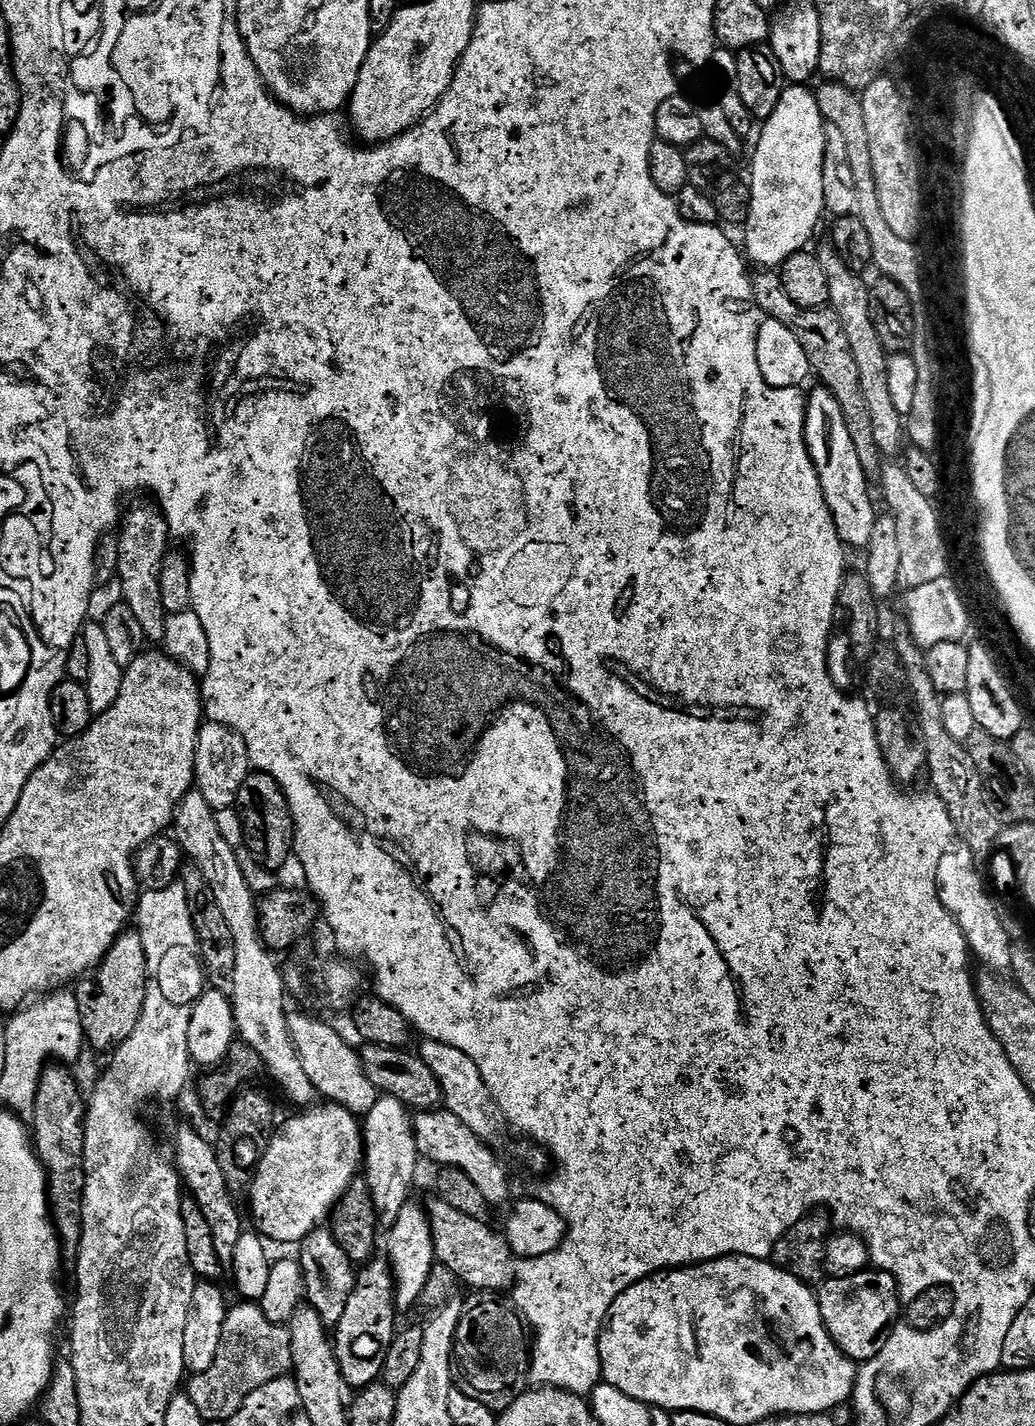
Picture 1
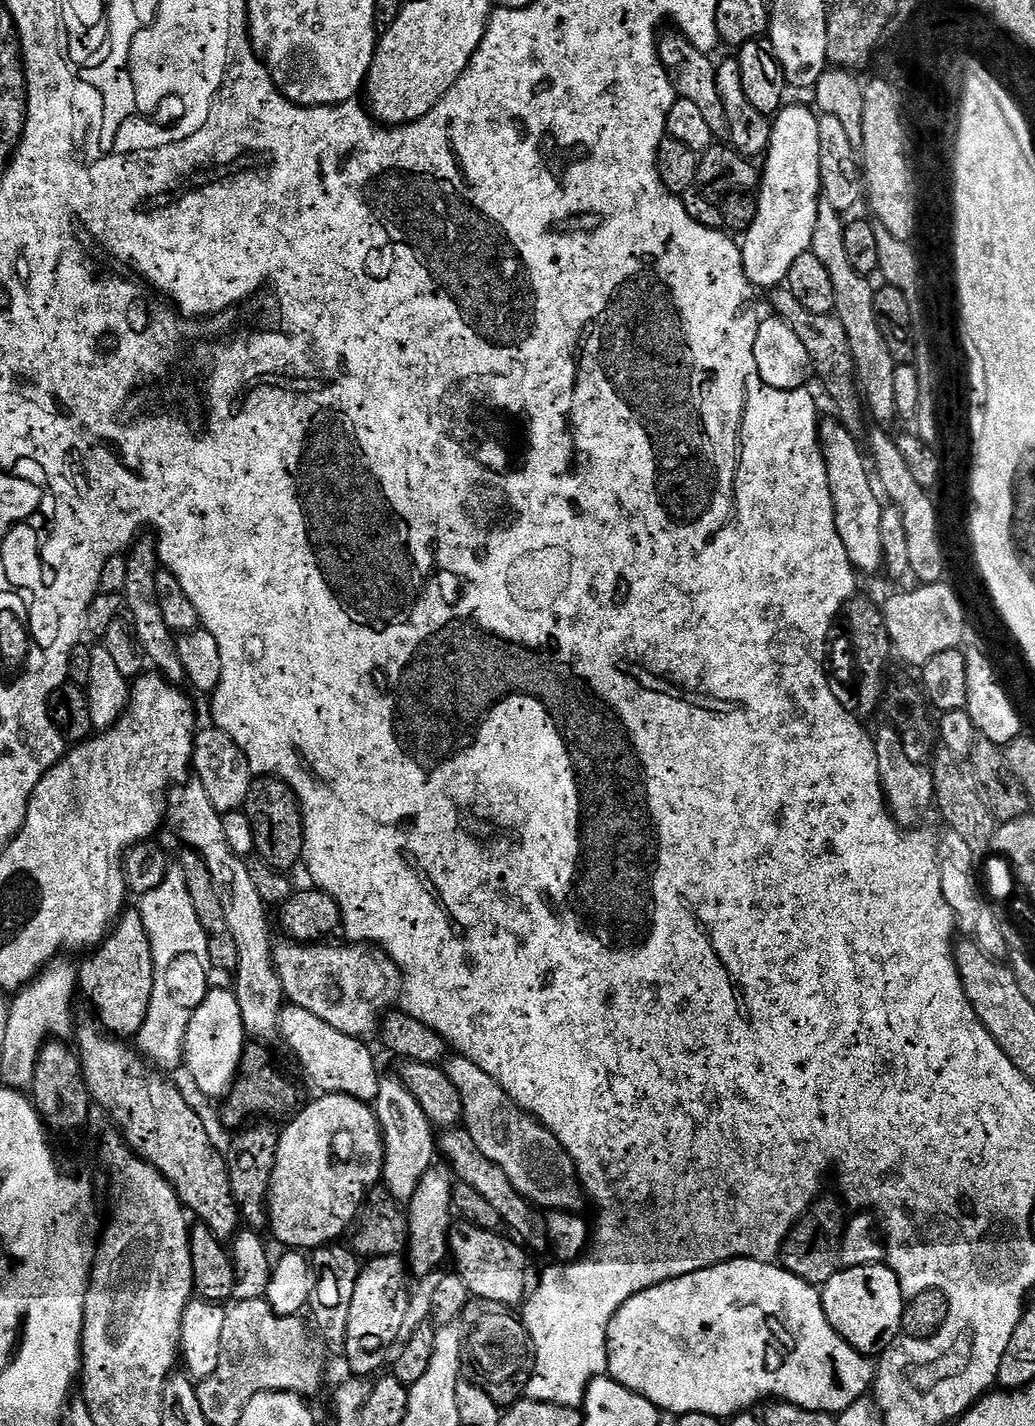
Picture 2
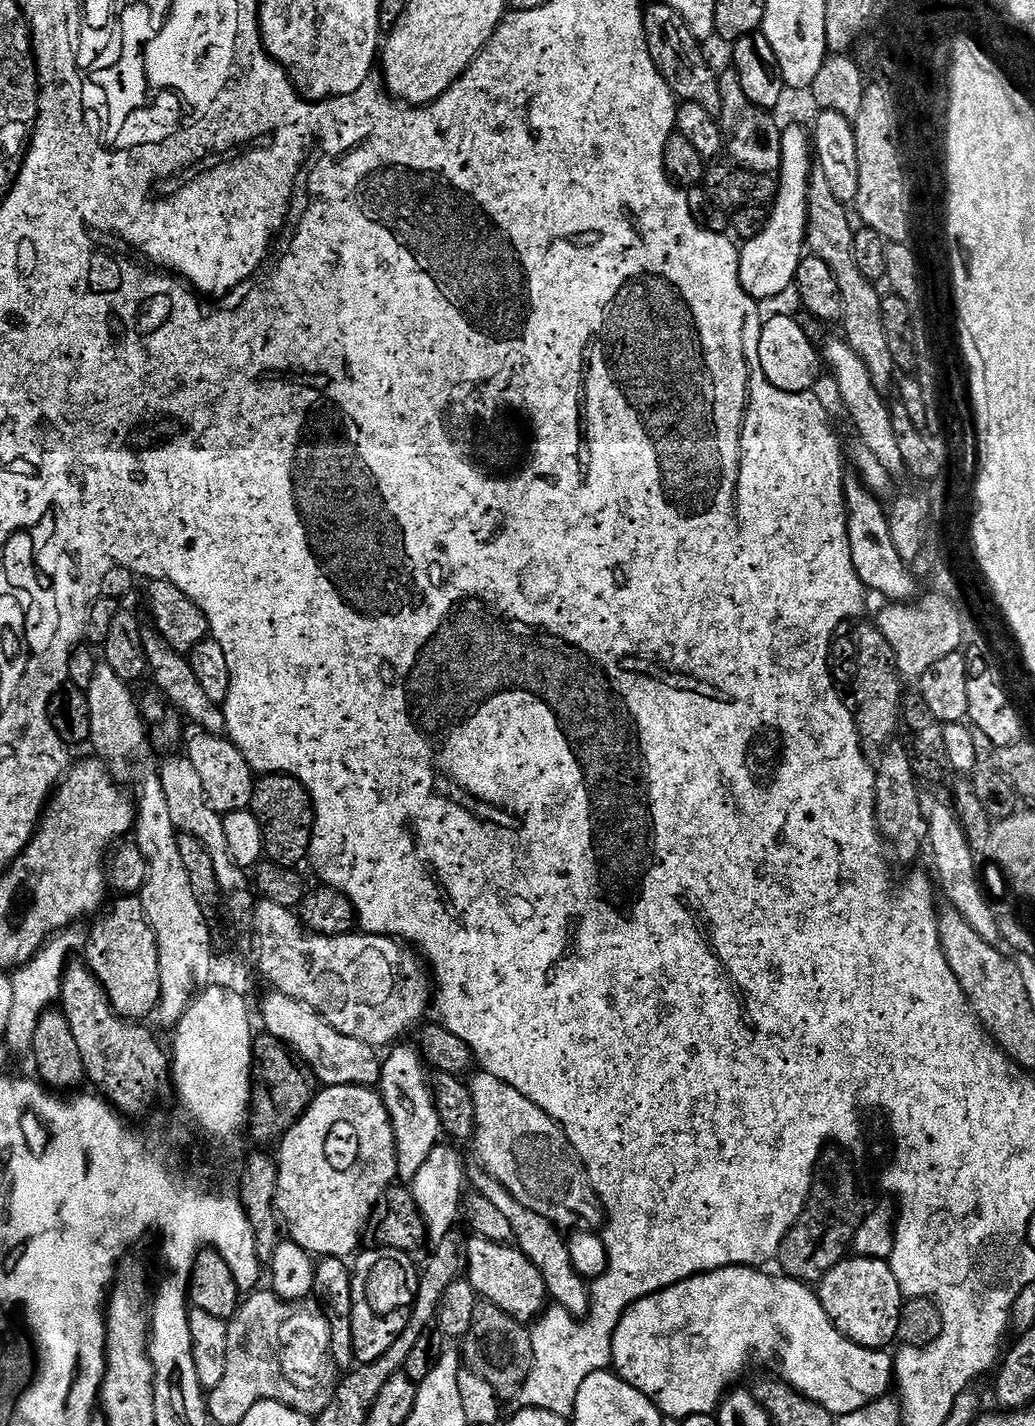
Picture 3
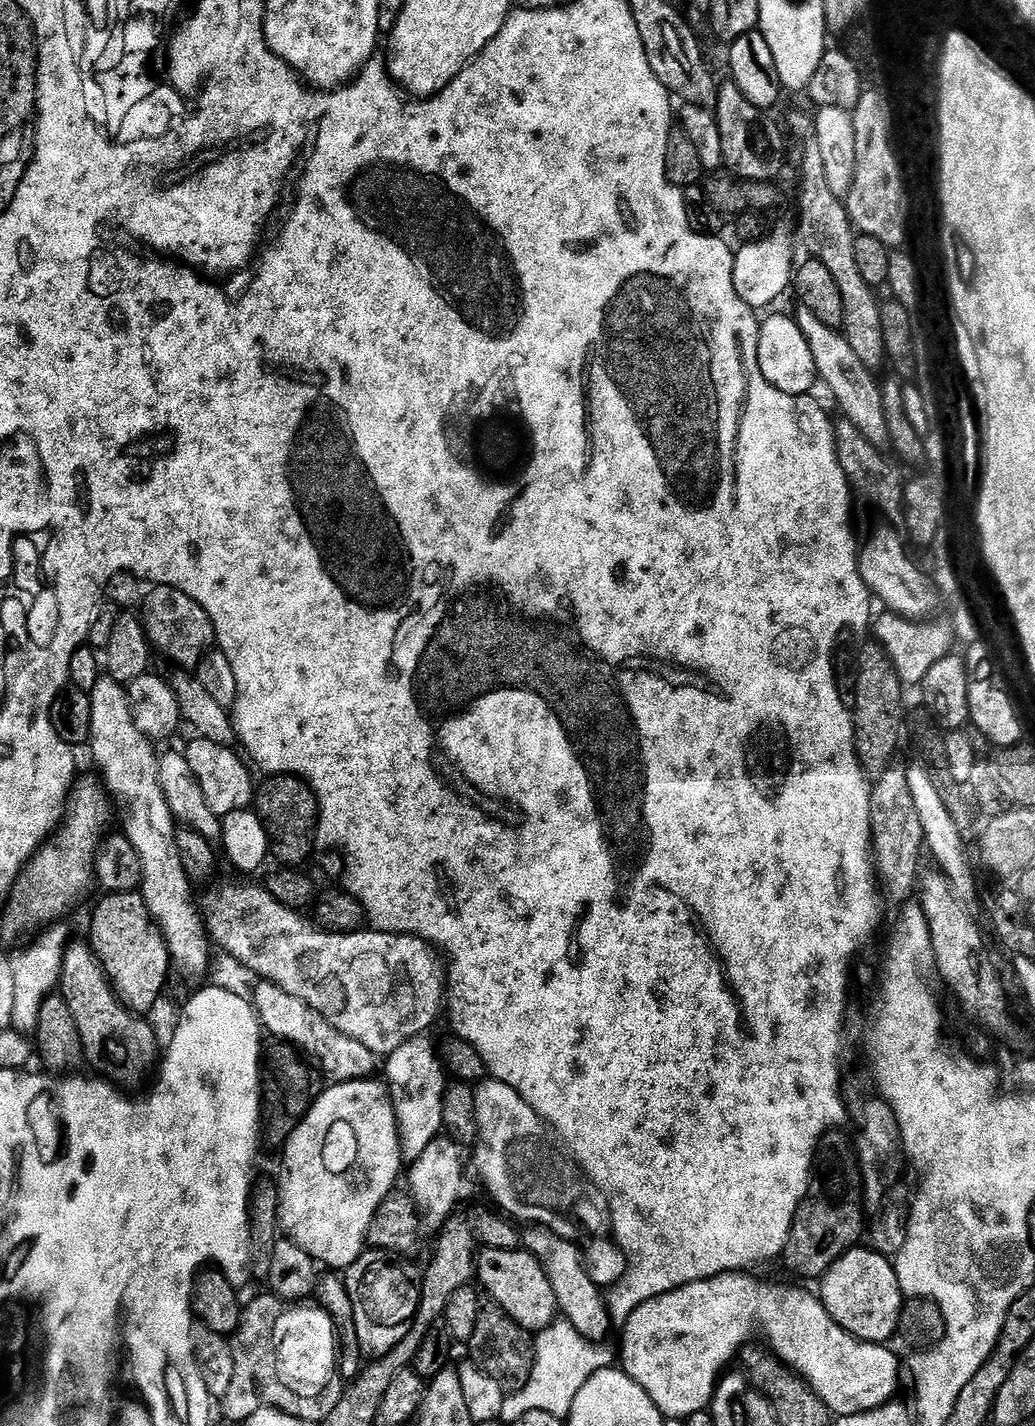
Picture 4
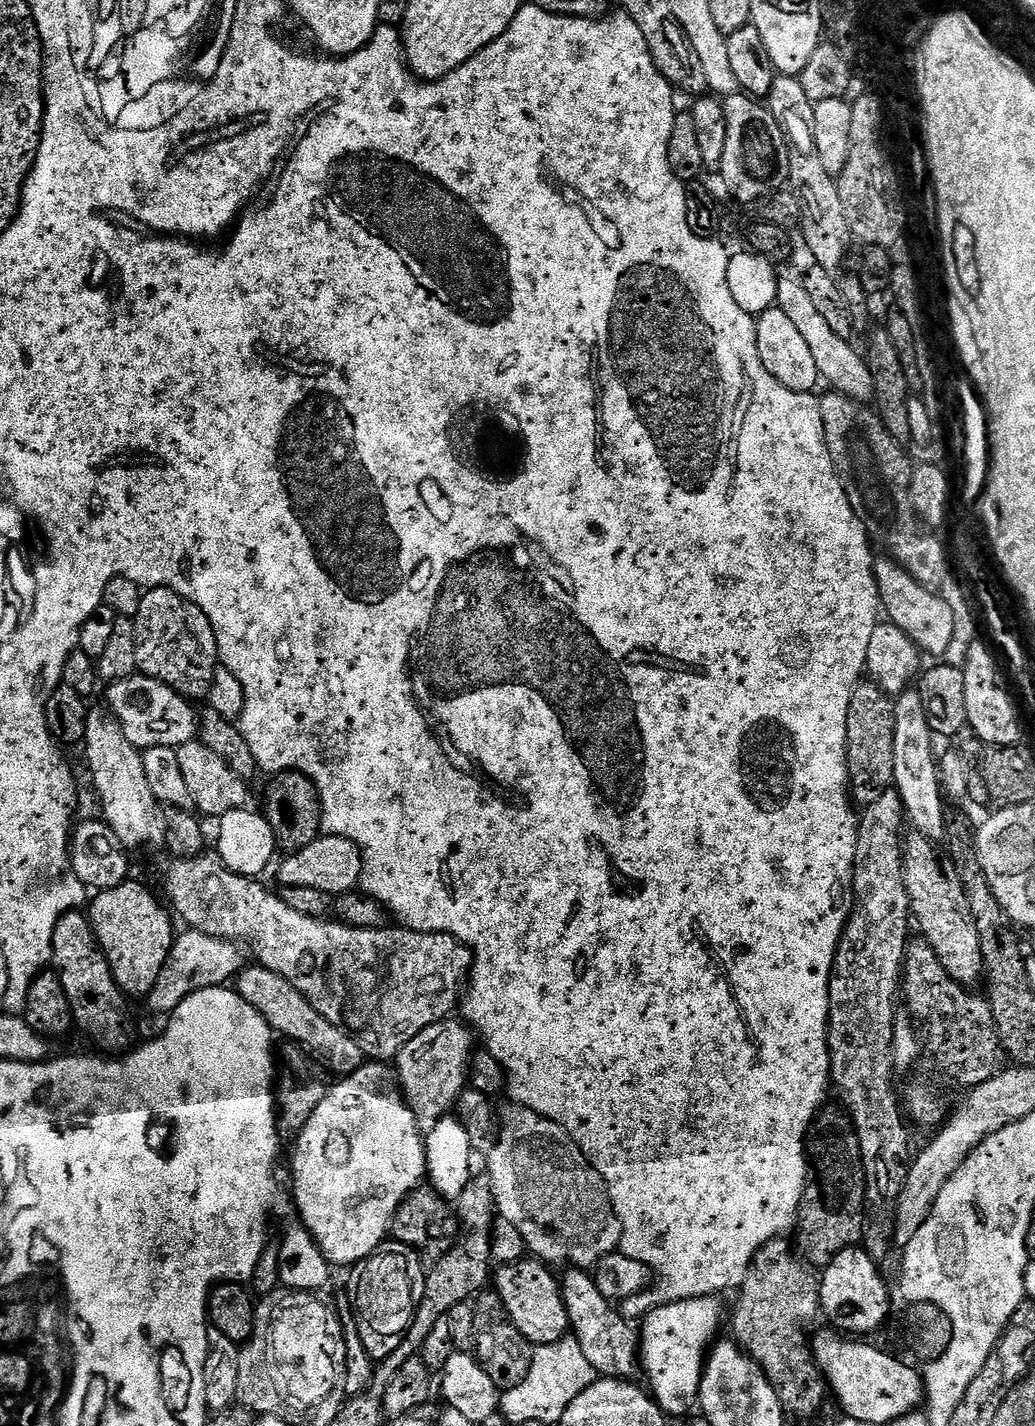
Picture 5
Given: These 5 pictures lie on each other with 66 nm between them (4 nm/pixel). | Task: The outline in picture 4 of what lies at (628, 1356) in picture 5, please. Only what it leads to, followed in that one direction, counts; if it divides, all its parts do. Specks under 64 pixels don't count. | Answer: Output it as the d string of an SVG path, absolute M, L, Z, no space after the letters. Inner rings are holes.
M528 1230L528 1233L525 1231L522 1244L546 1270L546 1278L550 1278L550 1286L554 1286L554 1298L559 1315L589 1342L603 1341L600 1339L607 1334L608 1324L610 1325L606 1296L590 1278L585 1257L575 1248L577 1245L547 1230Z

